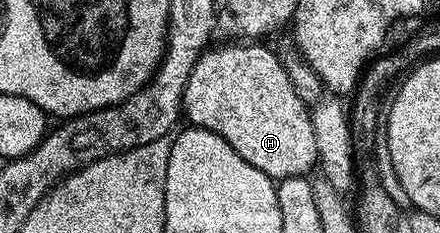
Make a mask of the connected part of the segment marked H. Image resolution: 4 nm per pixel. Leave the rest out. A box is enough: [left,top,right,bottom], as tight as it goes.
[182,43,317,179]

